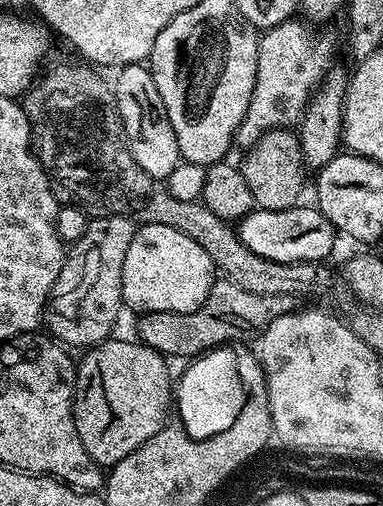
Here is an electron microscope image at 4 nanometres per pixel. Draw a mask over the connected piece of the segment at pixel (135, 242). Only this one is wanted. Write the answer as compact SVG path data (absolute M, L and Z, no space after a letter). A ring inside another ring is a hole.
M145 222L139 227L130 240L130 249L126 252L126 261L122 264L122 296L123 305L128 306L140 314L150 312L174 312L175 314L185 314L194 312L206 300L214 281L214 267L210 256L206 256L206 251L199 244L190 240L186 232L178 232L178 228L166 228L166 224L157 222Z

